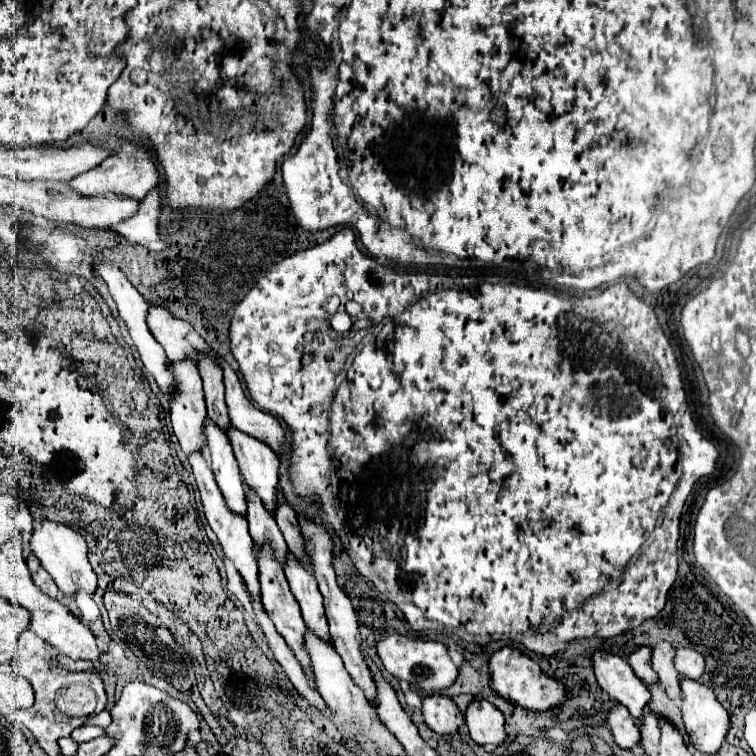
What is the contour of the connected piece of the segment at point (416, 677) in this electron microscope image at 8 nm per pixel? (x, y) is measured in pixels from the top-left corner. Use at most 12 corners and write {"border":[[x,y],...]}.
{"border":[[389,635],[377,645],[395,679],[427,695],[457,679],[441,641]]}

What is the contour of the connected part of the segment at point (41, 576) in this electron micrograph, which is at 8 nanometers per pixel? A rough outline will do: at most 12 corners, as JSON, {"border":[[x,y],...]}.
{"border":[[35,555],[27,567],[35,583],[47,597],[55,599],[59,589],[45,573]]}

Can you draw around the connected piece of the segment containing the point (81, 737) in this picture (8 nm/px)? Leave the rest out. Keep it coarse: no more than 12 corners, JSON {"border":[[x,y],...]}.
{"border":[[77,727],[71,733],[75,743],[103,735],[101,727]]}

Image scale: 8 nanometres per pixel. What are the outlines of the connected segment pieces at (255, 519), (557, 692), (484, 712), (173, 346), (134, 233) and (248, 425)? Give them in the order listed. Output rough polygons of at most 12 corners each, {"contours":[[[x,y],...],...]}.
{"contours":[[[249,491],[247,521],[255,545],[269,545],[285,565],[289,549],[283,533]],[[511,647],[491,655],[493,691],[529,711],[567,701],[561,681]],[[473,701],[465,721],[477,745],[507,739],[505,717],[489,701]],[[151,305],[147,323],[171,363],[215,351],[187,321]],[[151,189],[137,213],[107,227],[125,241],[167,249],[159,233],[159,191]],[[225,359],[225,399],[233,427],[279,451],[285,431],[251,405]]]}

